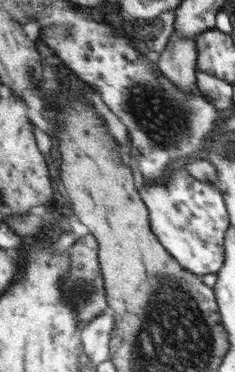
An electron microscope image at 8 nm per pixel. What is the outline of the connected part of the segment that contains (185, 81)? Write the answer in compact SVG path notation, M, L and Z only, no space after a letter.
M172 31L166 49L158 57L162 75L186 91L199 94L197 84L197 41Z

